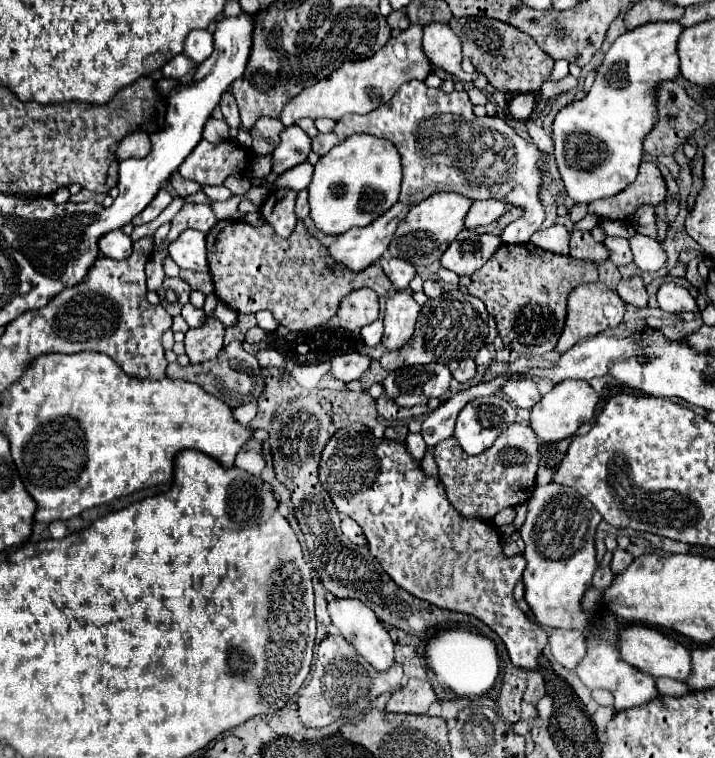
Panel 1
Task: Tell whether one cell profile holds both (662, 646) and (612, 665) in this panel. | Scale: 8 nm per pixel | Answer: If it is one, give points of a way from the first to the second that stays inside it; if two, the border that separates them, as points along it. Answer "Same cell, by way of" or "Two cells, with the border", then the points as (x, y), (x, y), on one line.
Two cells, with the border (623, 632), (617, 640), (617, 648), (622, 660), (627, 661), (627, 663), (630, 663), (634, 668), (642, 672), (649, 673), (655, 679)

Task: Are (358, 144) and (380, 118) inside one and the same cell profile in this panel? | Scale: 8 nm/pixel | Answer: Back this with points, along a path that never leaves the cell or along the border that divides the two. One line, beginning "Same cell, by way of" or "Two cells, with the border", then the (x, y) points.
Two cells, with the border (321, 156), (328, 153), (335, 145), (341, 144), (347, 137), (356, 134), (369, 134), (391, 141), (397, 148), (402, 163), (402, 183), (399, 200)

